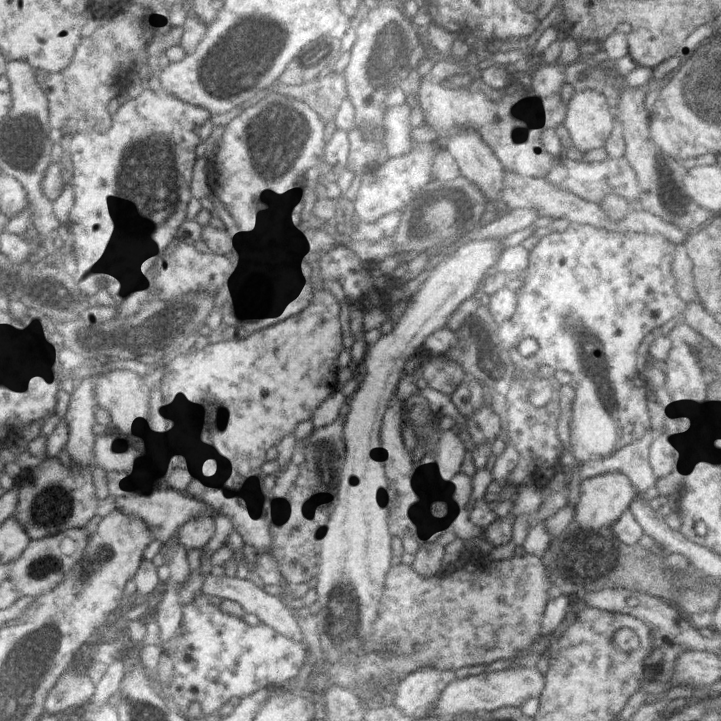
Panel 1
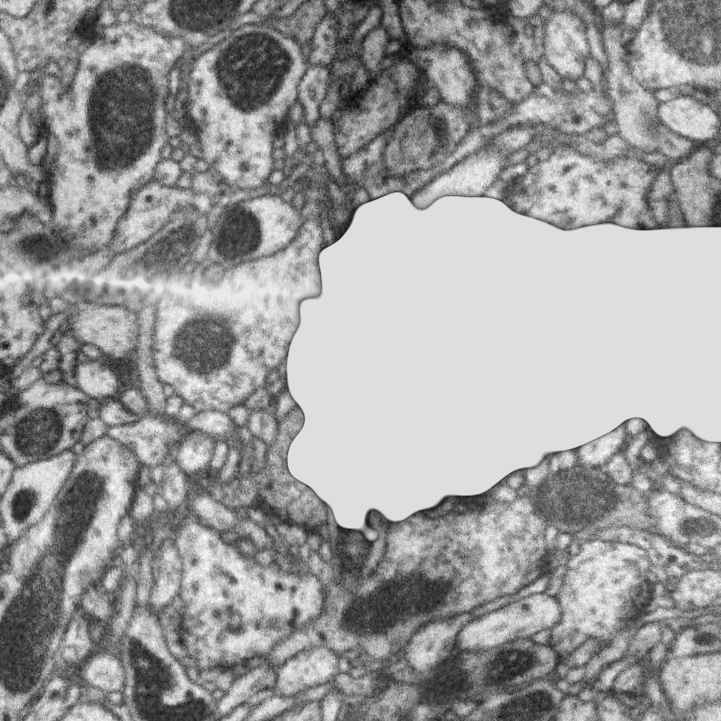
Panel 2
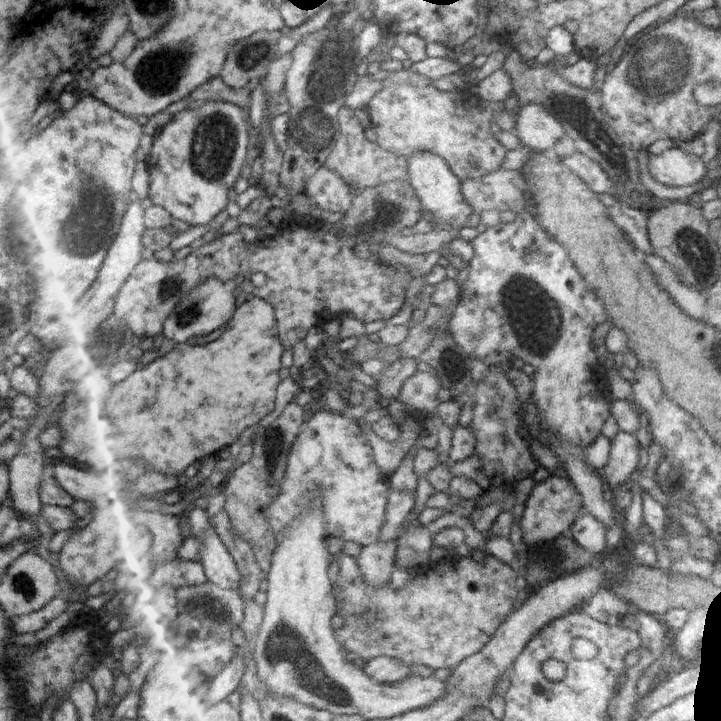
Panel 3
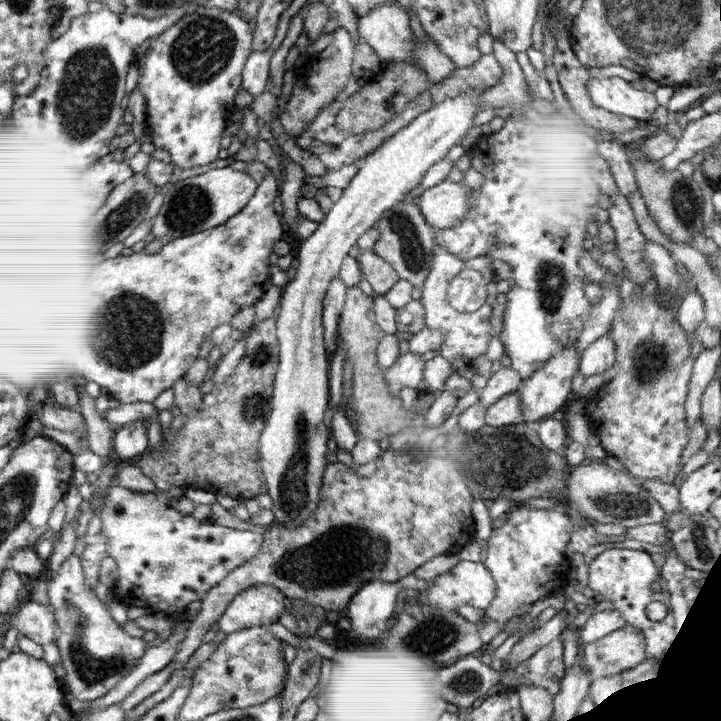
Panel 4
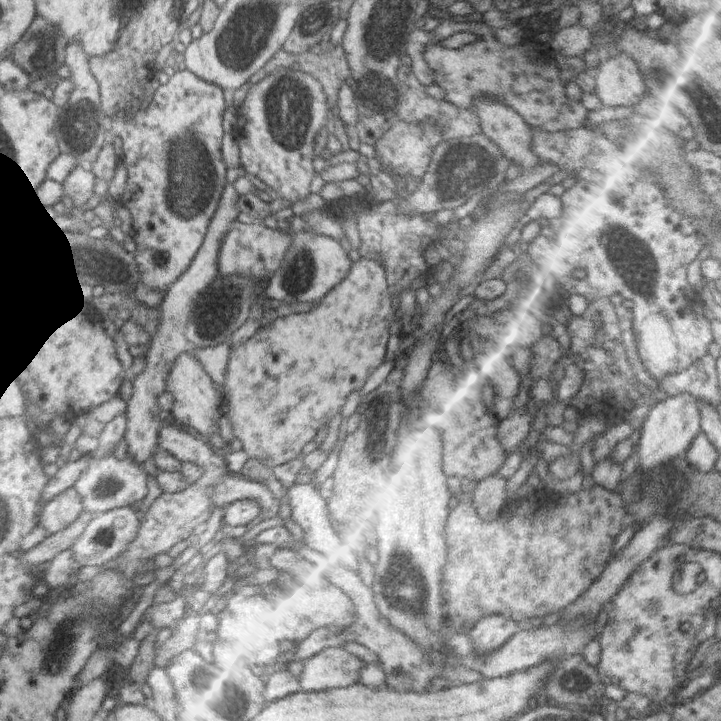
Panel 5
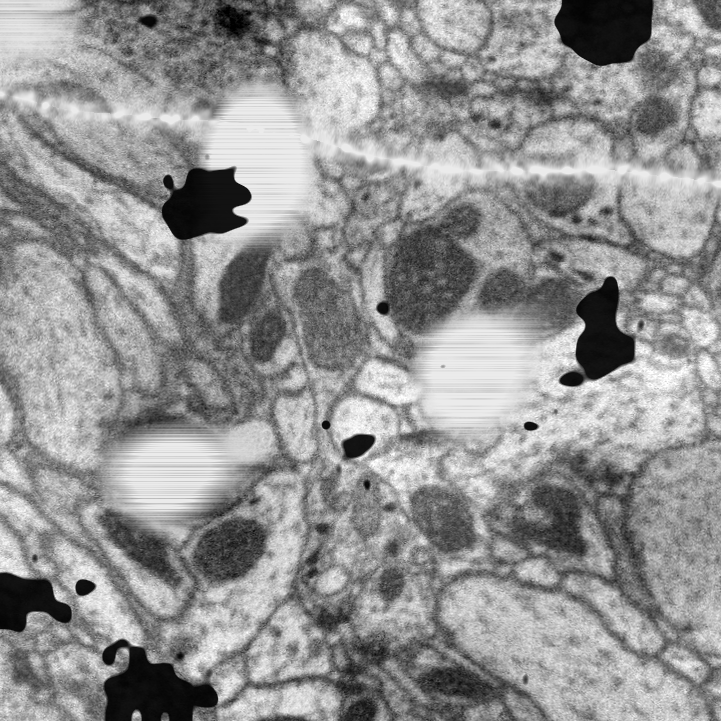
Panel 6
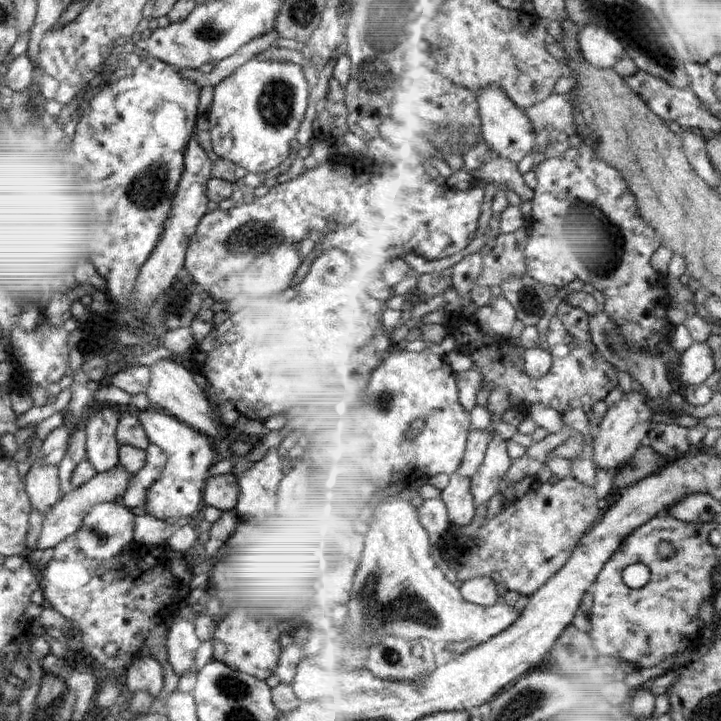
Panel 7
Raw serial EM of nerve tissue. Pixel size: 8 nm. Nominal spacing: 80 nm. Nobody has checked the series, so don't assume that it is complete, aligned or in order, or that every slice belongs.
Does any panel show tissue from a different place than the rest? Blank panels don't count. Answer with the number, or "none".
6

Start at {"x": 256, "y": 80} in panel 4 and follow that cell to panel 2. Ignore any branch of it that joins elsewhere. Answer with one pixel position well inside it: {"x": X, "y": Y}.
{"x": 313, "y": 87}

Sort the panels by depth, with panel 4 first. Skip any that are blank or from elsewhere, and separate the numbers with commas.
4, 2, 1, 5, 3, 7

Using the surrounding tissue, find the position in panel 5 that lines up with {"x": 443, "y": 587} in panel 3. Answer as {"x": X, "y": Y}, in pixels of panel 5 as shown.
{"x": 551, "y": 529}

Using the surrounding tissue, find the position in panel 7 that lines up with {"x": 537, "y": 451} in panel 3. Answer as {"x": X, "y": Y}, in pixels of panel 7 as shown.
{"x": 608, "y": 367}

